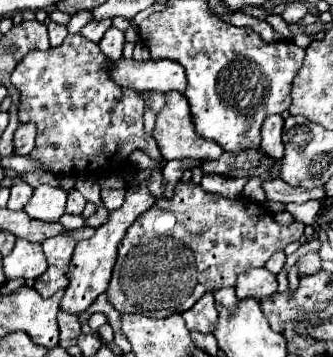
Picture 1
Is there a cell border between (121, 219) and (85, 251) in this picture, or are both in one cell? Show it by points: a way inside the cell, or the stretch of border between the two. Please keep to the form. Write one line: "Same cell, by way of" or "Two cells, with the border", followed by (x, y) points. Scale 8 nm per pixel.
Same cell, by way of (115, 224), (107, 251)

